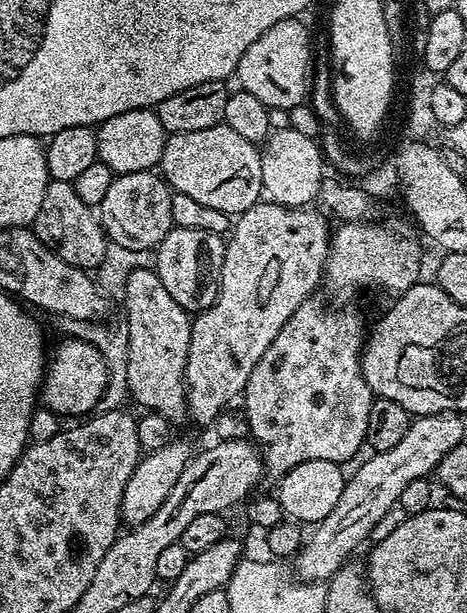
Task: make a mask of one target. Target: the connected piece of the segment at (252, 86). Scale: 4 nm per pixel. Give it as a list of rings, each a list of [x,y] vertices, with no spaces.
[[[289,17],[276,27],[268,27],[240,59],[236,70],[236,81],[239,81],[245,92],[256,95],[267,109],[288,109],[303,104],[307,100],[306,92],[310,89],[310,68],[314,57],[310,54],[310,33],[298,17]]]

